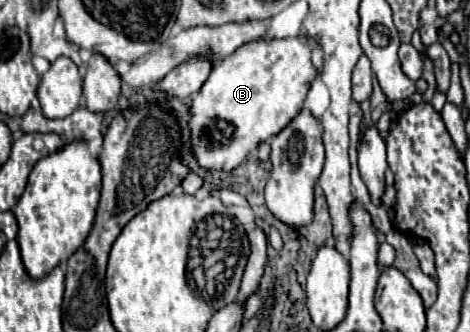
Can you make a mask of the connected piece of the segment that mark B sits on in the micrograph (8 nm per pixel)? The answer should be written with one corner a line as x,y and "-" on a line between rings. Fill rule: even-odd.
308,38
256,40
240,46
236,54
212,68
200,92
190,100
190,150
204,170
232,172
238,168
260,142
284,130
302,110
304,94
312,78
318,76
310,60

